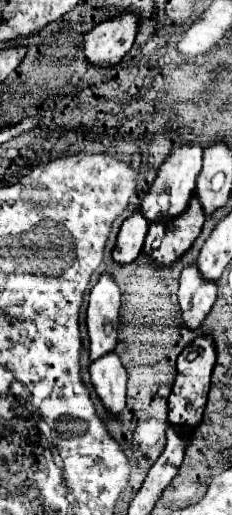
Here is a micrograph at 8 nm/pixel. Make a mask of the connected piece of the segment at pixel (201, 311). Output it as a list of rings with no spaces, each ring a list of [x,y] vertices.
[[[196,264],[186,266],[182,270],[180,288],[178,288],[178,304],[184,326],[190,330],[200,328],[214,302],[216,302],[216,284],[206,282],[200,276]]]

